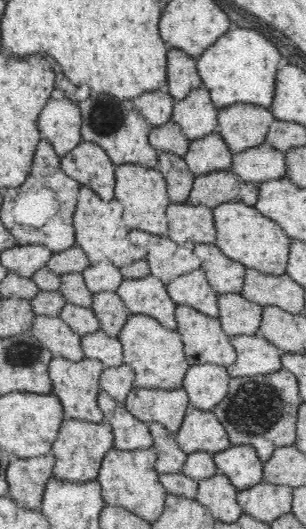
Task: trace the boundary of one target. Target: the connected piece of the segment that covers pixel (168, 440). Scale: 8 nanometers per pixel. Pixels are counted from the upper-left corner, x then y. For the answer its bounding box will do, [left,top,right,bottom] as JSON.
[146,421,187,475]

